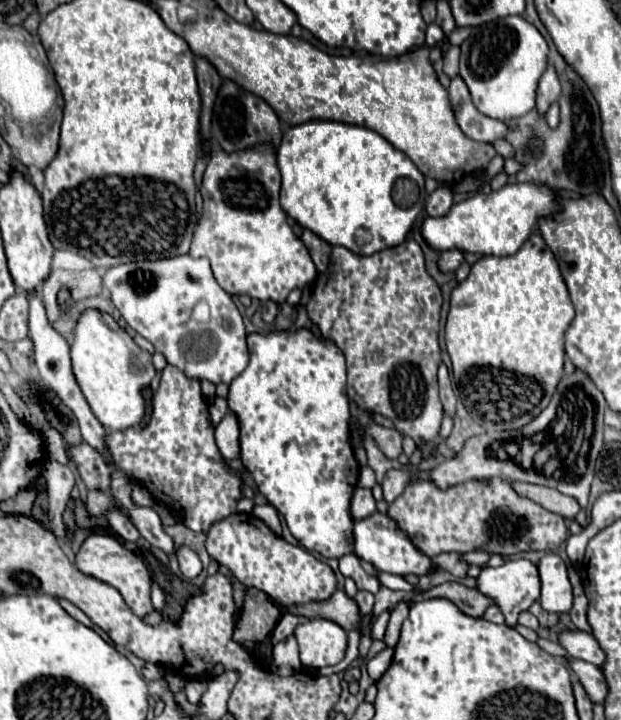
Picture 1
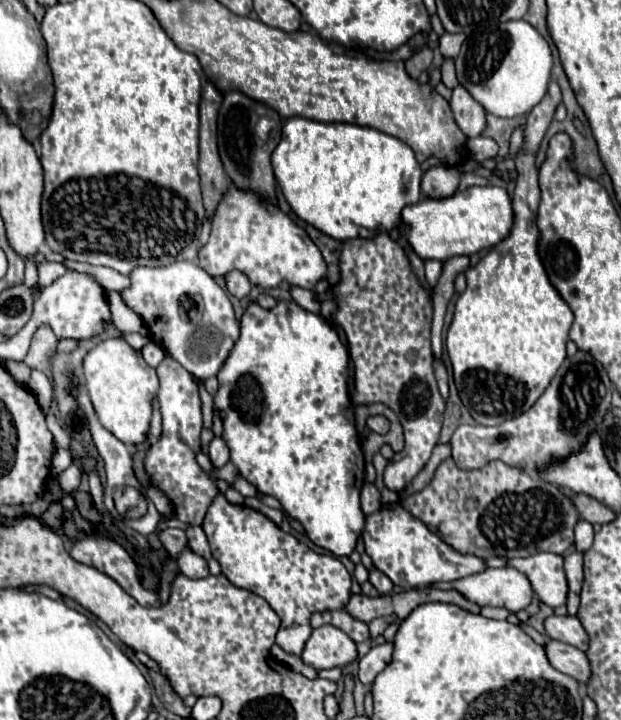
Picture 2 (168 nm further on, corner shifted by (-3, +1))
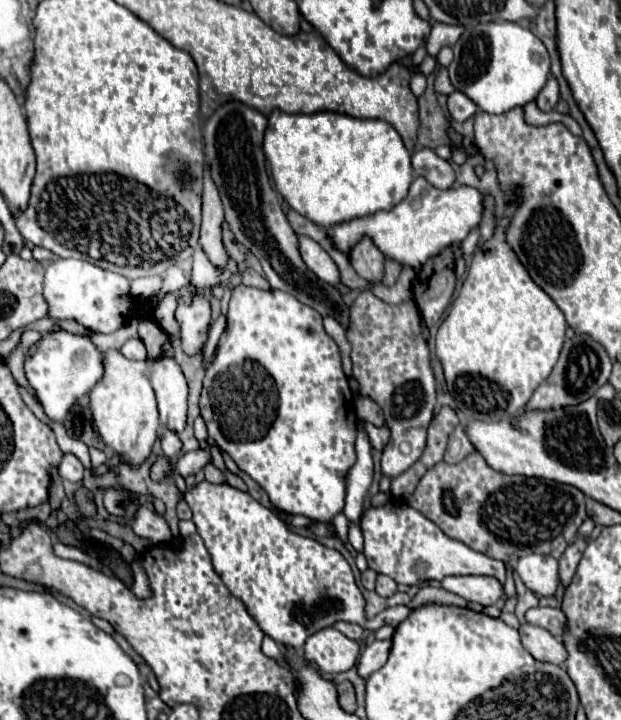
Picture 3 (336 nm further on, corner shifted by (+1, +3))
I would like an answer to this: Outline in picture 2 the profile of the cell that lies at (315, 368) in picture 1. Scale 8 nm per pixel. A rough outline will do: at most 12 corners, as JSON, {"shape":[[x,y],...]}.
{"shape":[[250,304],[214,408],[238,472],[350,556],[364,458],[346,346]]}

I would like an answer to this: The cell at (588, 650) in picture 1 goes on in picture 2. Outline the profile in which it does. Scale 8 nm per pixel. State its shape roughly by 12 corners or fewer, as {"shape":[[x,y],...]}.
{"shape":[[550,616],[552,640],[588,650],[590,638],[578,618]]}

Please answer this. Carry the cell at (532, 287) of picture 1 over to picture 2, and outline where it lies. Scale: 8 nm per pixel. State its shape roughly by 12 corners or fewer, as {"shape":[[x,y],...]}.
{"shape":[[532,108],[512,234],[474,268],[446,336],[482,426],[528,412],[566,358],[570,306],[538,256]]}

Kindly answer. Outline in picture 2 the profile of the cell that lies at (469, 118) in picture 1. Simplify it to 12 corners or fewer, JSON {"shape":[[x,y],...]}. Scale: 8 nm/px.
{"shape":[[456,86],[450,108],[458,128],[480,136],[488,122],[484,108],[464,86]]}

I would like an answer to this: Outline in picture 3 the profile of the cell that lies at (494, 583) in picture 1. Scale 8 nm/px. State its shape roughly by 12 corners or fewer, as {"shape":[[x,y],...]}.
{"shape":[[446,576],[442,588],[482,606],[504,596],[490,576]]}

